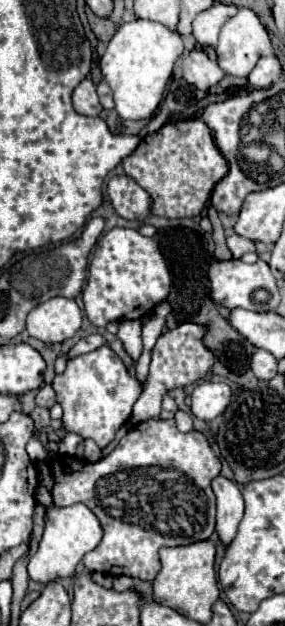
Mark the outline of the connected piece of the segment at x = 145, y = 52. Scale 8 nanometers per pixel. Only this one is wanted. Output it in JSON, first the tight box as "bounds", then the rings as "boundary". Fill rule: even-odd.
{"bounds":[101,20,183,120],"boundary":[[[133,20],[113,34],[107,42],[107,50],[101,56],[101,72],[109,88],[113,90],[115,112],[121,120],[143,120],[157,112],[167,82],[171,78],[177,58],[183,54],[183,40],[177,32],[167,30],[159,22]]]}

